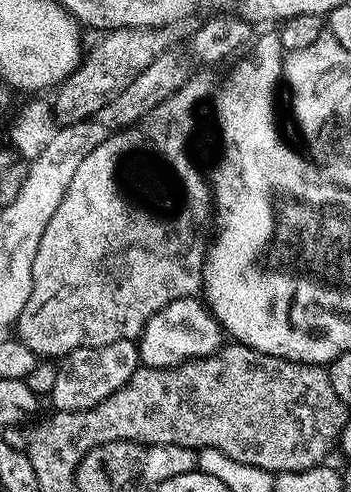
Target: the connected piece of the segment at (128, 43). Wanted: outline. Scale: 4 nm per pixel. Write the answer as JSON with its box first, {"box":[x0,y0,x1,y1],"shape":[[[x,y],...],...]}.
{"box":[51,25,182,126],"shape":[[[164,25],[161,29],[110,29],[103,35],[97,36],[100,38],[97,39],[96,46],[89,53],[87,50],[83,54],[80,66],[55,90],[57,93],[55,99],[52,99],[51,108],[56,124],[59,126],[76,124],[94,115],[101,102],[108,100],[120,89],[126,88],[136,78],[137,73],[146,71],[146,67],[150,67],[150,63],[154,63],[154,59],[169,52],[173,48],[172,44],[179,39],[180,31],[182,31],[180,25]]]}

